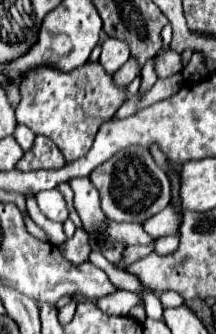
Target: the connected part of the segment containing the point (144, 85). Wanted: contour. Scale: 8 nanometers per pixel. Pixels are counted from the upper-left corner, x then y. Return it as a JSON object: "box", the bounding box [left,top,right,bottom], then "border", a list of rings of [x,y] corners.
{"box":[139,59,157,93],"border":[[[149,59],[141,71],[141,87],[139,87],[139,93],[147,93],[157,81],[157,75],[153,71],[153,59]]]}

